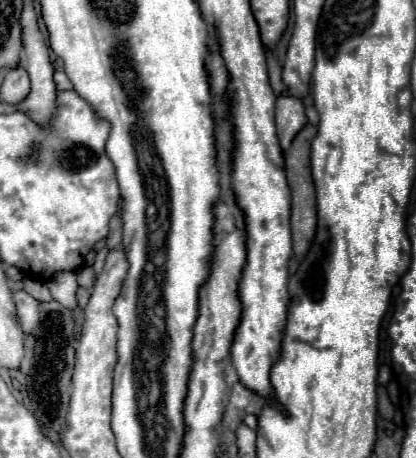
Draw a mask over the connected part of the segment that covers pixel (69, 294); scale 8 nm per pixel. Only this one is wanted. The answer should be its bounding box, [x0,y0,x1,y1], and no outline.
[47,272,79,310]

